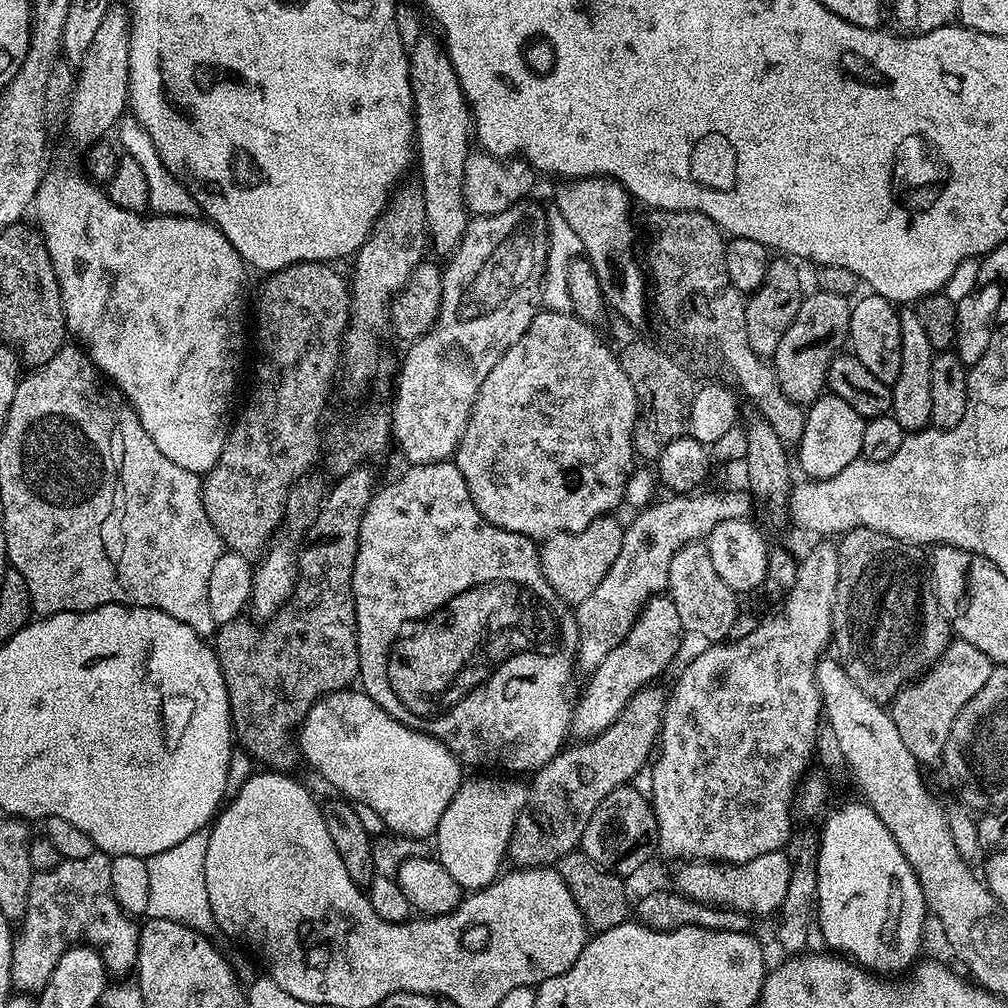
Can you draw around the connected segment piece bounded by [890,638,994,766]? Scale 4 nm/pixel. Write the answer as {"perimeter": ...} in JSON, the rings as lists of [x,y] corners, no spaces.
{"perimeter":[[[956,638],[949,643],[948,649],[937,658],[919,680],[914,680],[900,690],[890,702],[890,711],[902,746],[920,766],[939,765],[944,758],[944,747],[950,735],[954,720],[970,698],[989,681],[993,662],[982,654],[970,642]]]}

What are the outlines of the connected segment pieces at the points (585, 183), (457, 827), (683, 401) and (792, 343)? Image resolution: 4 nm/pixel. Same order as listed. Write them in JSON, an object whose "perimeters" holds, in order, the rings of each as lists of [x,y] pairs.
{"perimeters":[[[[589,178],[586,180],[570,180],[564,183],[561,183],[559,185],[561,188],[557,190],[556,192],[556,202],[554,202],[554,208],[560,212],[562,218],[566,220],[567,225],[571,227],[572,230],[574,230],[575,234],[578,234],[578,239],[581,243],[581,246],[583,248],[583,255],[586,257],[586,259],[590,262],[590,266],[594,270],[594,274],[598,278],[598,282],[600,283],[600,293],[604,296],[604,302],[605,305],[609,309],[612,308],[614,311],[617,312],[618,315],[621,316],[624,320],[629,320],[630,323],[636,324],[639,322],[640,319],[644,316],[644,307],[649,307],[650,304],[650,296],[648,293],[648,296],[646,293],[644,293],[644,280],[646,284],[646,276],[645,273],[642,271],[640,273],[640,268],[638,265],[636,265],[636,260],[634,257],[632,257],[632,216],[628,211],[631,210],[632,207],[634,207],[634,201],[631,196],[629,196],[628,191],[626,191],[619,182],[616,180],[609,180],[607,178]]],[[[474,778],[463,781],[455,792],[434,833],[436,840],[436,858],[441,866],[465,891],[476,891],[491,884],[500,874],[501,862],[505,861],[509,846],[510,834],[513,832],[514,822],[525,805],[529,787],[516,780],[516,778]]],[[[628,344],[619,349],[618,355],[620,366],[634,386],[640,403],[640,415],[636,417],[636,428],[632,431],[632,447],[637,457],[645,456],[648,462],[654,462],[667,444],[687,433],[697,381],[692,381],[691,374],[674,357],[667,356],[652,344]]],[[[819,290],[813,293],[813,296],[805,295],[801,299],[798,314],[794,314],[794,322],[790,322],[786,334],[782,334],[782,342],[778,342],[778,350],[770,358],[782,394],[801,406],[811,404],[825,391],[828,367],[848,340],[852,313],[849,297],[826,294]]]]}

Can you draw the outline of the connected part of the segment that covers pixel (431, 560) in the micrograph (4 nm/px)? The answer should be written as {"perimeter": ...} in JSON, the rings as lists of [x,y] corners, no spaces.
{"perimeter":[[[451,459],[439,460],[437,464],[413,464],[405,467],[405,472],[401,474],[397,480],[392,480],[388,485],[377,487],[372,493],[370,502],[364,511],[364,517],[360,519],[360,537],[358,538],[358,554],[354,562],[354,574],[352,575],[352,593],[354,594],[354,606],[356,607],[356,637],[358,638],[358,662],[360,663],[360,674],[358,677],[359,687],[364,693],[373,700],[378,707],[386,710],[386,714],[390,714],[398,722],[402,722],[407,728],[413,728],[419,732],[424,732],[428,736],[432,736],[435,740],[442,741],[460,761],[461,765],[472,768],[505,768],[505,773],[520,774],[516,772],[528,772],[534,774],[542,766],[546,766],[553,760],[565,747],[566,741],[570,736],[570,725],[572,722],[572,710],[574,707],[574,692],[572,696],[572,671],[577,671],[576,663],[576,647],[580,639],[578,638],[578,622],[576,621],[576,613],[567,604],[560,595],[554,590],[554,586],[550,586],[550,582],[546,582],[546,578],[542,574],[542,566],[540,565],[540,549],[537,541],[532,540],[528,536],[522,534],[514,534],[510,530],[502,530],[498,526],[494,526],[490,522],[486,522],[486,518],[482,518],[482,514],[478,514],[478,510],[474,506],[474,502],[470,498],[470,490],[466,486],[466,478],[462,478],[462,474],[458,470],[458,466]]]}

